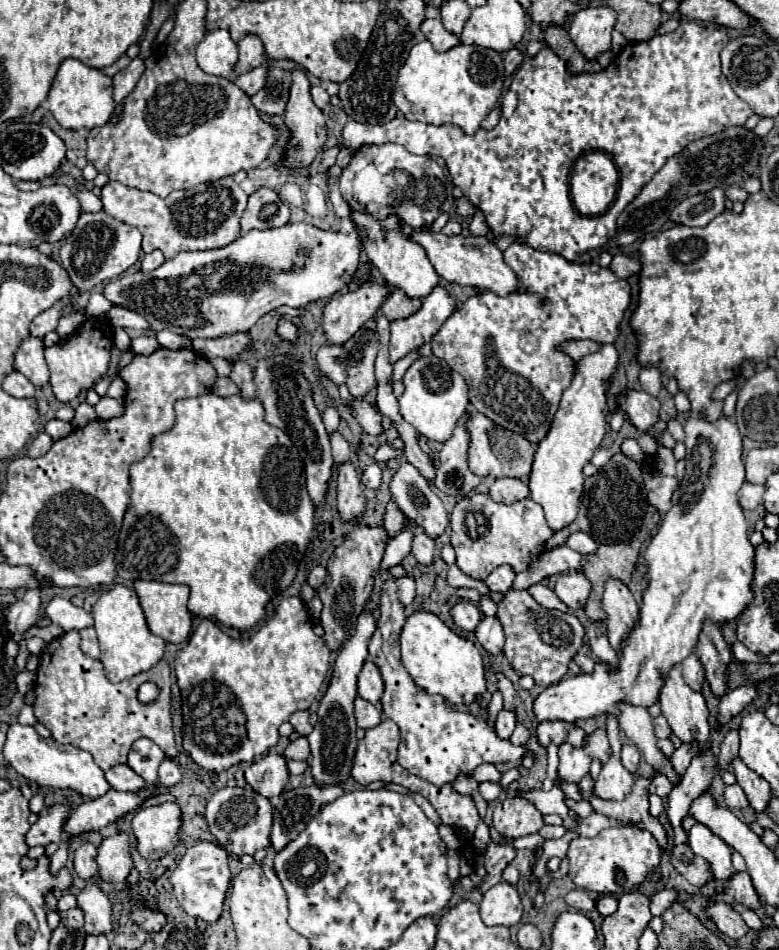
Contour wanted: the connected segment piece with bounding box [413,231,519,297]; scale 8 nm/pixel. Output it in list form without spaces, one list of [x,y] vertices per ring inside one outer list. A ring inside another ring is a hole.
[[[421,231],[421,233],[415,233],[413,237],[415,237],[415,241],[419,241],[419,245],[423,245],[435,271],[445,281],[469,285],[469,287],[479,287],[481,291],[493,291],[499,297],[519,291],[519,279],[517,279],[515,271],[505,263],[503,253],[487,237],[473,237],[473,235],[447,237],[443,233],[433,233],[433,231],[429,231],[429,233]]]

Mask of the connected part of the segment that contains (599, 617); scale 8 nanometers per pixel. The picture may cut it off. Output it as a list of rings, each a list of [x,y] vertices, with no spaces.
[[[647,509],[647,519],[645,519],[645,525],[643,525],[643,533],[637,533],[627,545],[601,545],[601,547],[597,549],[597,553],[583,557],[583,573],[587,575],[587,579],[589,579],[591,585],[593,585],[591,597],[589,597],[587,605],[585,605],[585,613],[587,613],[589,619],[593,619],[593,621],[603,621],[603,619],[607,619],[607,615],[605,615],[605,611],[603,611],[603,607],[601,607],[601,597],[603,597],[603,591],[605,591],[605,583],[607,583],[609,579],[619,579],[619,581],[625,583],[625,585],[631,581],[631,573],[633,573],[633,569],[635,569],[635,563],[637,563],[637,557],[639,557],[639,549],[641,549],[641,545],[645,543],[647,535],[655,529],[657,521],[659,521],[657,511],[655,511],[655,509]]]

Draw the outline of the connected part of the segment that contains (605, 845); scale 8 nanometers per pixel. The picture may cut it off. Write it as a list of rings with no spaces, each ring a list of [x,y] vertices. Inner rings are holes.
[[[609,827],[599,835],[587,839],[577,837],[571,841],[569,851],[569,879],[587,891],[601,895],[623,895],[635,887],[641,887],[647,875],[659,869],[661,849],[655,837],[639,827]]]

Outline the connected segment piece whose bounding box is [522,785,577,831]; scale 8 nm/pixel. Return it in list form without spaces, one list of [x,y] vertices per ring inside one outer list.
[[[555,785],[549,791],[534,789],[524,792],[522,798],[533,803],[542,814],[556,813],[563,819],[563,826],[568,830],[574,830],[577,822],[569,817],[569,809],[565,805],[565,794],[562,789]]]

